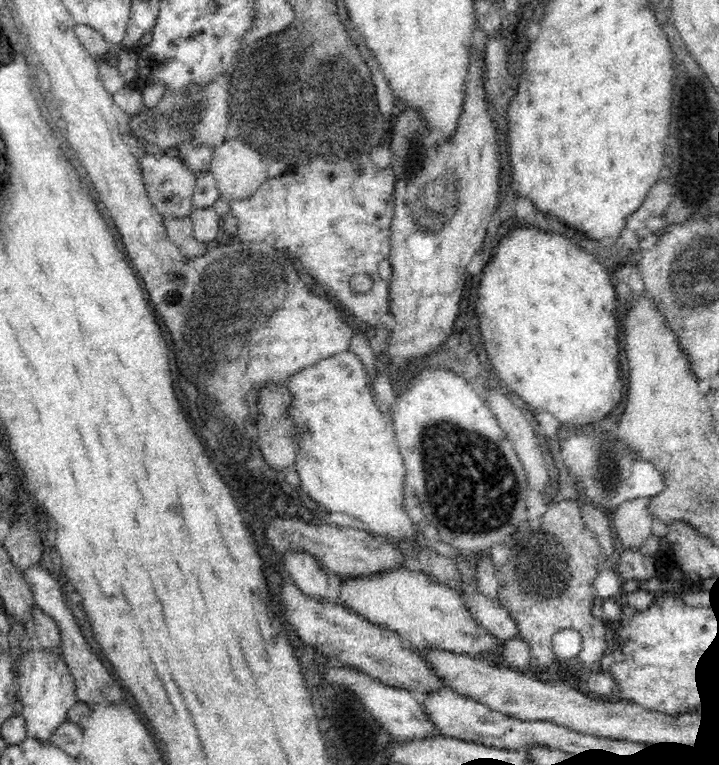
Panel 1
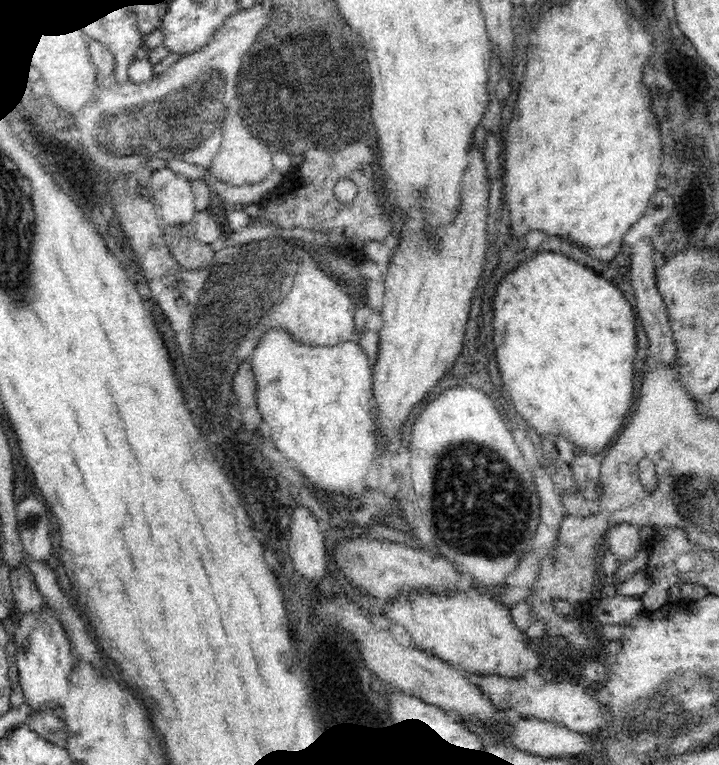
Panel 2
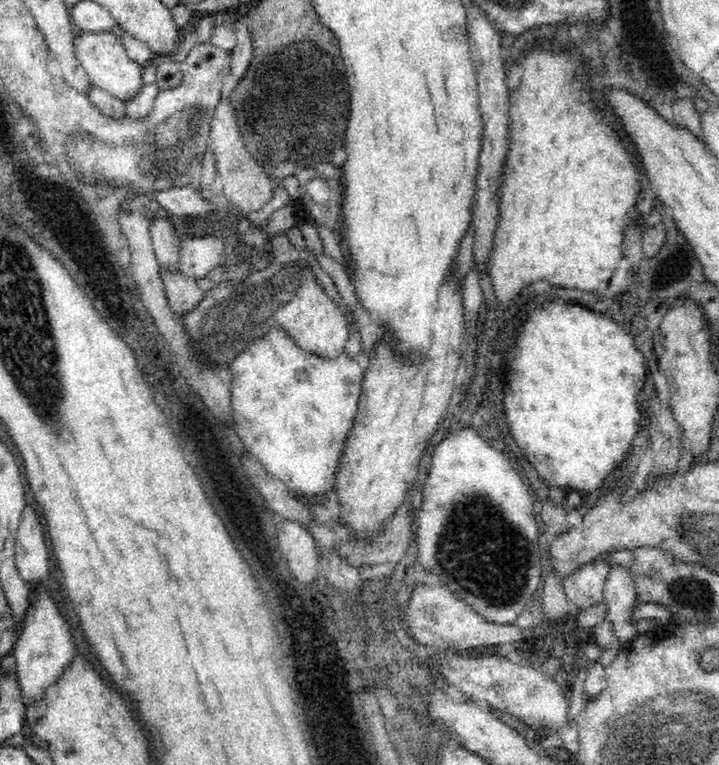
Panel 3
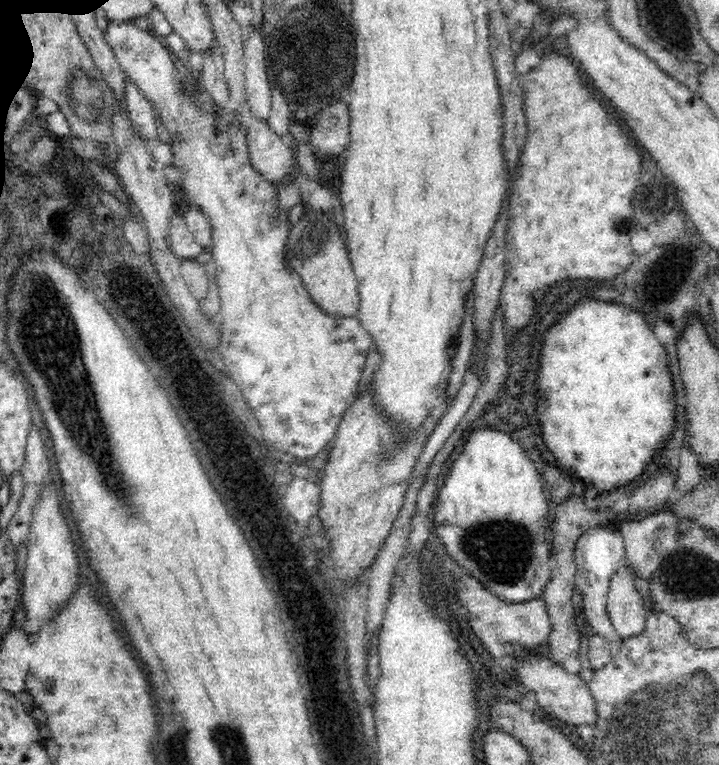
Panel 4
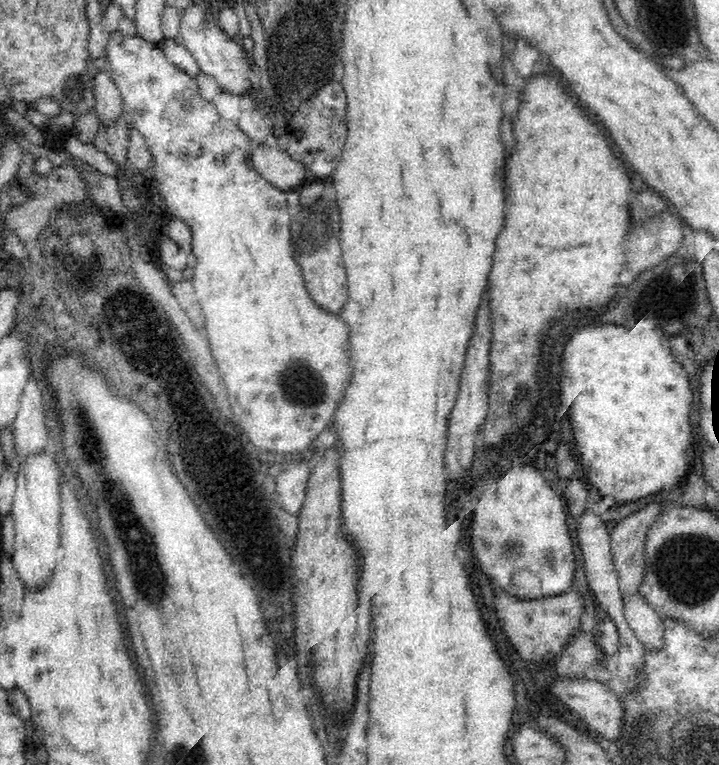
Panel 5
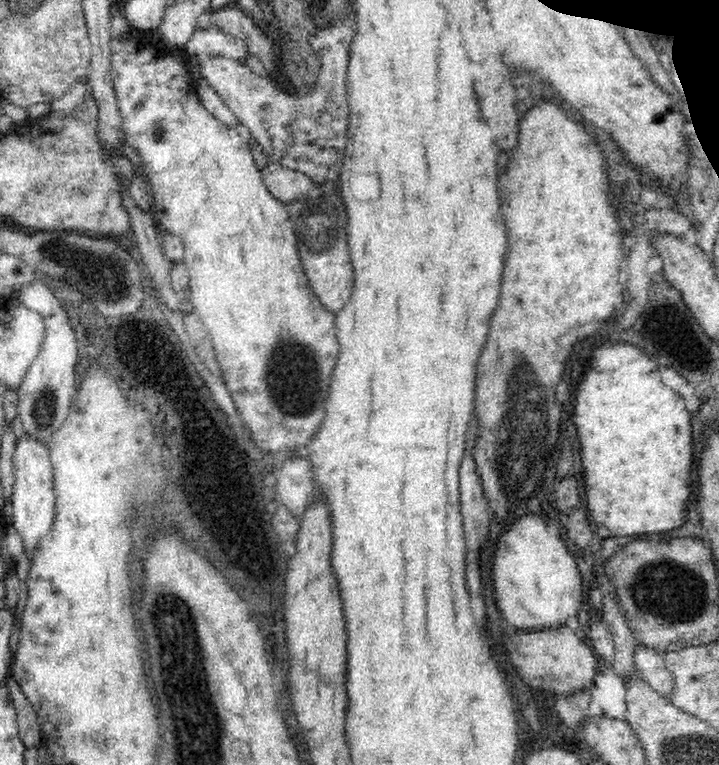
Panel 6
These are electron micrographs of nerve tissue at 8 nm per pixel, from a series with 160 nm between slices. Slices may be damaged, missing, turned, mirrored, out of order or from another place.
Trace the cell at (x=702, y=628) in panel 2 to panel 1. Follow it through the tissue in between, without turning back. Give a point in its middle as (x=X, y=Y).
(x=677, y=657)

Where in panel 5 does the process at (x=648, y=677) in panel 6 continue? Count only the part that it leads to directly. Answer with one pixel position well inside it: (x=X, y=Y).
(x=649, y=627)

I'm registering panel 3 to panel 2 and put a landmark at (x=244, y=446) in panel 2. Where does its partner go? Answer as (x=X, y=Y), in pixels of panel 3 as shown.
(x=236, y=475)

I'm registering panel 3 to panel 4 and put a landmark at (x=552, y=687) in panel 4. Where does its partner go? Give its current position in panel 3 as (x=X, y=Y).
(x=548, y=711)

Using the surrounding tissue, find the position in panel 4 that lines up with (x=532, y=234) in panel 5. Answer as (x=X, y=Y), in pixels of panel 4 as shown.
(x=539, y=227)

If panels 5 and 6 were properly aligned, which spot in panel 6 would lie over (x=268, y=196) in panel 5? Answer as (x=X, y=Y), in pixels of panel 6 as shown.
(x=266, y=207)

